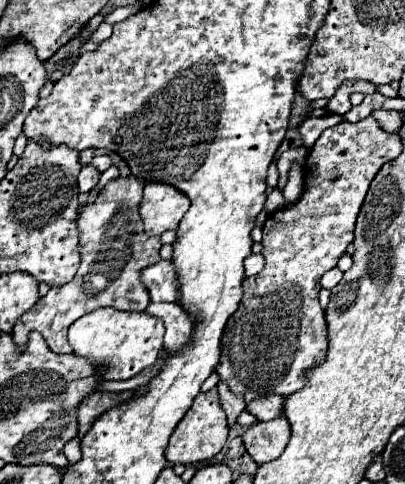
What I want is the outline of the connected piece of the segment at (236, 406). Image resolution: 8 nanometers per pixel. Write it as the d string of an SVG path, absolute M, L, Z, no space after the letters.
M219 382L217 384L219 388L219 402L221 402L221 408L223 412L227 414L227 420L229 420L229 426L233 426L237 422L237 416L241 414L241 410L245 408L245 398L241 398L239 394L233 394L227 386L227 382Z

